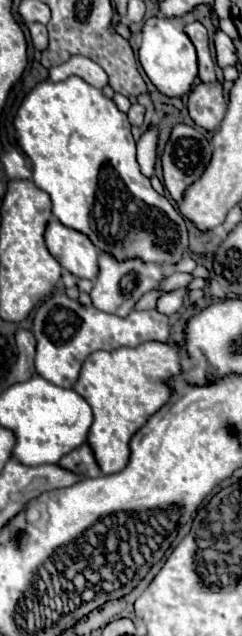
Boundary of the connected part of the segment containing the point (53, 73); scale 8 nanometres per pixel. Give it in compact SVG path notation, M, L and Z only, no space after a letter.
M72 56L68 62L64 62L62 66L54 66L50 70L50 78L54 82L60 82L60 80L66 80L70 76L80 76L84 82L88 82L90 86L94 88L104 88L108 84L108 76L106 72L96 64L92 62L90 58L86 56Z

